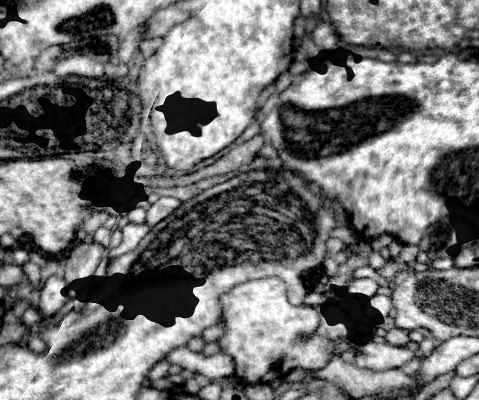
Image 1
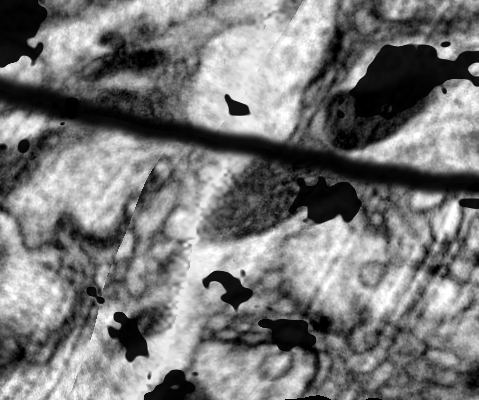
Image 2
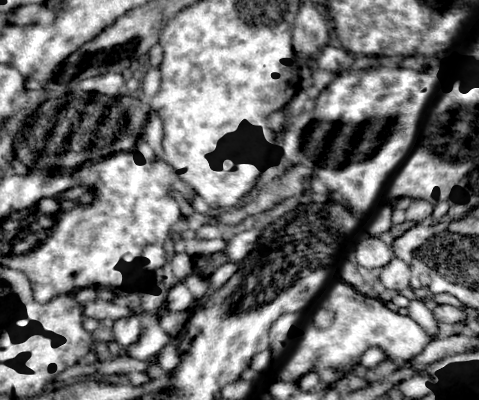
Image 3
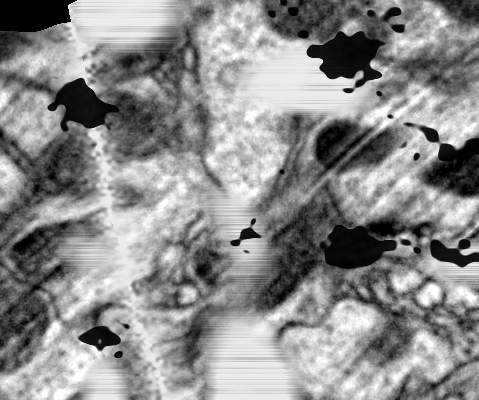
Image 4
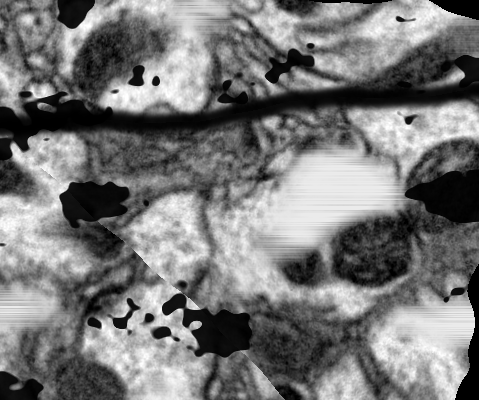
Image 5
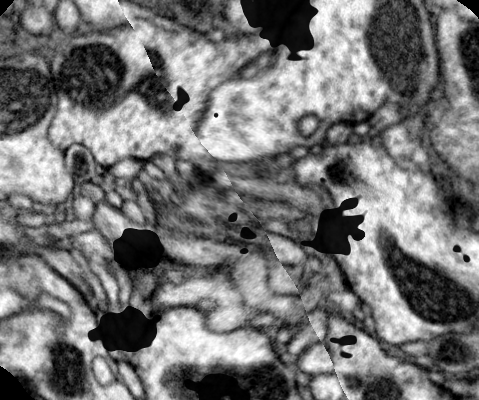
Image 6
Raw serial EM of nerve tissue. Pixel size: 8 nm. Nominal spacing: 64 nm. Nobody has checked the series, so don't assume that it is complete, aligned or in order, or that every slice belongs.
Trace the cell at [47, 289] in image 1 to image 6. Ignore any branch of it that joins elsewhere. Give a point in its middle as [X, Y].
[84, 209]

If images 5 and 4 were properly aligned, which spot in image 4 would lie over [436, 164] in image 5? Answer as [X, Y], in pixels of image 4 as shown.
[27, 340]

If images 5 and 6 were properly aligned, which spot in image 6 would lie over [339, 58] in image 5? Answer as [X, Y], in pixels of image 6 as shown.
[45, 286]

